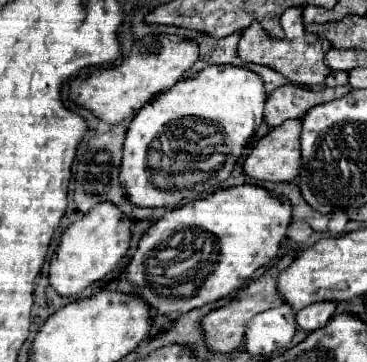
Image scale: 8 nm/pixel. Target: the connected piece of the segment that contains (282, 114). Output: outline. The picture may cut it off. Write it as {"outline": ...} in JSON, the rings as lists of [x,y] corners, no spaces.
{"outline":[[[282,85],[274,89],[264,107],[264,123],[268,127],[282,125],[288,119],[300,119],[304,117],[304,111],[308,111],[314,105],[328,103],[334,99],[344,97],[350,91],[350,87],[322,87],[322,89],[304,89],[296,85]]]}

